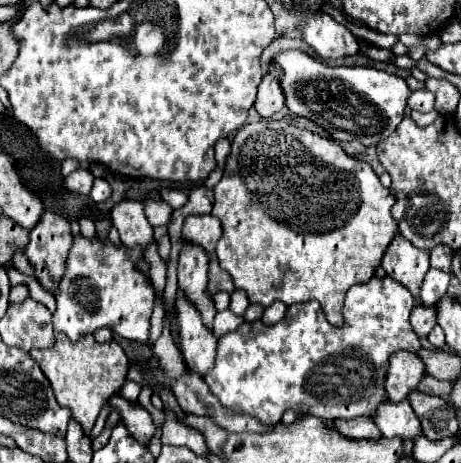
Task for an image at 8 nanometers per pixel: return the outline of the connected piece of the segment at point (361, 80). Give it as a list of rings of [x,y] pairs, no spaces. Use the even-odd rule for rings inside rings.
[[[284,51],[272,63],[280,65],[284,73],[288,109],[326,129],[334,141],[360,141],[366,147],[378,145],[396,131],[412,95],[402,77],[374,67],[330,67],[304,51]]]

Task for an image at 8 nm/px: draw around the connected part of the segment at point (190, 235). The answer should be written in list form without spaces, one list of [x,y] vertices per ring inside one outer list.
[[[188,215],[182,225],[182,237],[202,245],[206,253],[212,253],[216,241],[222,237],[222,223],[214,215]]]

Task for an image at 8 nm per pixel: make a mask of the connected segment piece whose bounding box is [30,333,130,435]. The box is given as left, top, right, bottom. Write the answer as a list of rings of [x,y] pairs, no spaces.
[[[64,333],[56,335],[56,345],[52,349],[34,349],[30,355],[38,361],[44,375],[52,383],[58,403],[72,411],[72,417],[82,425],[86,435],[90,435],[104,403],[126,383],[130,367],[124,349],[116,341],[100,345],[94,339],[84,339],[78,345],[72,343]]]

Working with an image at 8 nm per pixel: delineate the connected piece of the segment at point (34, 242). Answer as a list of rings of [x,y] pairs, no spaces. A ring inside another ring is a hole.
[[[44,211],[30,231],[26,257],[36,267],[38,281],[50,293],[54,293],[60,277],[64,275],[64,257],[70,241],[72,233],[68,229],[68,221],[54,211]]]

